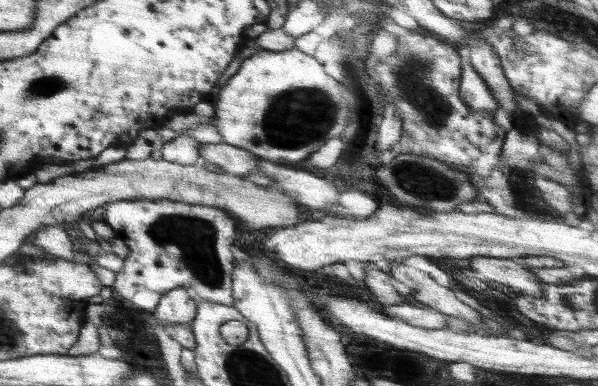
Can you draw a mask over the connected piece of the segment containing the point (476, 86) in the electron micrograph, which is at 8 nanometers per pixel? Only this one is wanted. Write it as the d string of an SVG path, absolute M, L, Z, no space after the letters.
M458 49L461 55L461 84L458 97L464 101L468 109L472 111L495 111L498 110L498 103L492 97L491 89L482 79L482 76L469 64L467 50Z

